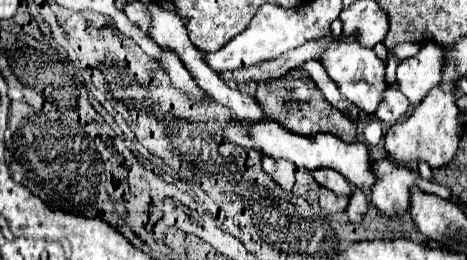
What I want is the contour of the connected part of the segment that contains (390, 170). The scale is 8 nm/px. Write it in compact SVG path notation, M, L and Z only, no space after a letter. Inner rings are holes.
M378 160L374 162L374 172L378 174L378 184L374 184L370 200L374 208L384 216L384 218L394 218L394 216L404 216L408 208L408 198L410 198L410 186L418 186L426 193L449 199L451 190L438 183L428 182L420 178L414 170L408 170L406 166L394 164L392 160Z

